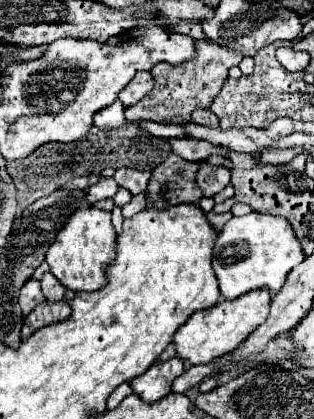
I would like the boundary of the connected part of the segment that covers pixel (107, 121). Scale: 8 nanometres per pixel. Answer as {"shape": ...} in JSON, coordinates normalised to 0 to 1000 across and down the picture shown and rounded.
{"shape":[[[373,236],[360,251],[341,251],[334,260],[322,260],[322,265],[296,279],[296,294],[303,294],[303,303],[315,303],[322,313],[347,313],[347,308],[392,303],[392,298],[404,294],[392,265],[398,265],[398,255],[392,255],[392,246]]]}

